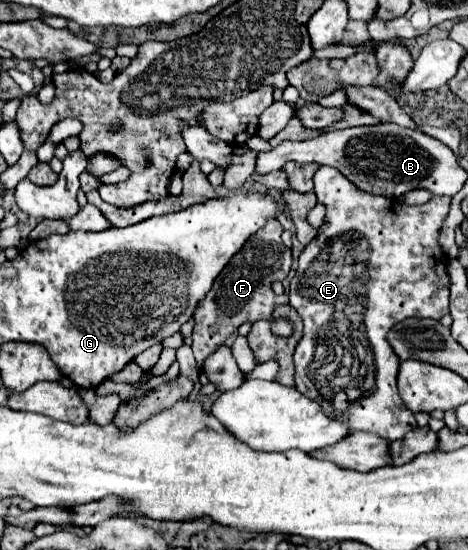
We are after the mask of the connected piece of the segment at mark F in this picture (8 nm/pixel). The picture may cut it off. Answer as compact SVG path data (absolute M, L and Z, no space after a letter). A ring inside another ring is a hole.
M272 221L256 235L252 235L218 275L210 293L198 303L194 311L194 357L198 365L202 365L202 361L242 323L272 319L274 307L288 303L288 297L280 297L272 291L272 283L284 281L292 265L292 251L280 239L282 231L282 225L278 221Z

